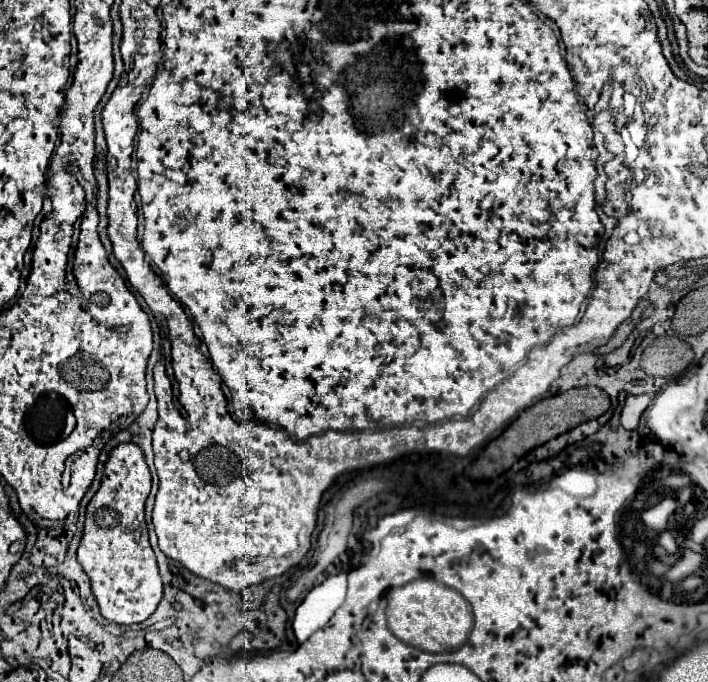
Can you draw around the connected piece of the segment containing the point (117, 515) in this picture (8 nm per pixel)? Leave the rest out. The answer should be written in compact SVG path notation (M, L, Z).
M122 443L110 453L102 485L86 507L78 561L90 577L92 593L102 615L120 625L146 621L162 599L162 579L158 575L154 551L148 543L148 527L144 521L144 503L148 493L150 471L142 449L134 443Z

